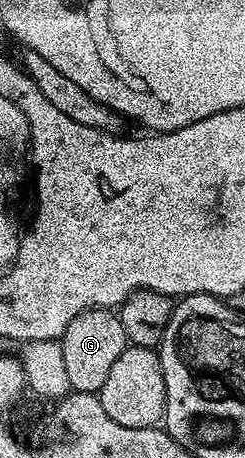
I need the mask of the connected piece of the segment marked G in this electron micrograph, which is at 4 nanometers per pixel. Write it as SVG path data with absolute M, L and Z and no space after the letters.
M103 307L79 313L79 317L75 317L71 325L67 325L59 342L63 349L63 362L67 368L70 388L94 393L100 392L103 381L107 381L107 373L111 373L111 365L115 365L119 353L123 353L127 346L120 314Z

